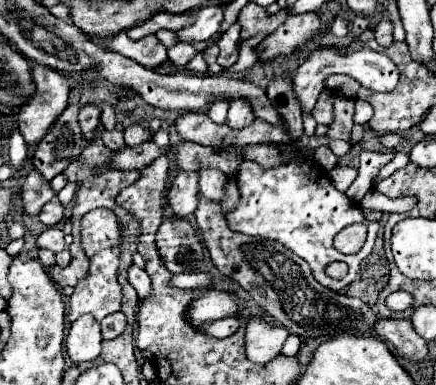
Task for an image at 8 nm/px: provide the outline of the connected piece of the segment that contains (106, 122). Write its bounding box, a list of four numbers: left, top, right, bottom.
[101,103,115,129]

